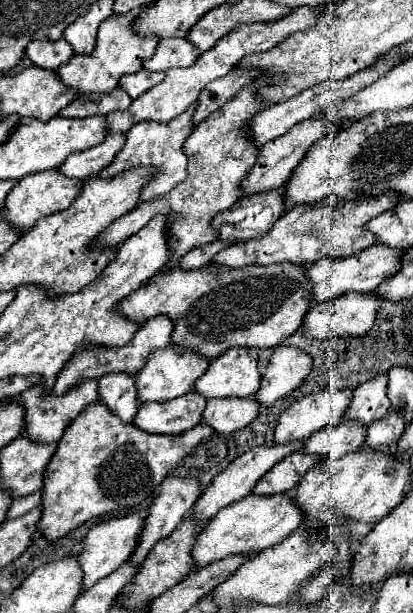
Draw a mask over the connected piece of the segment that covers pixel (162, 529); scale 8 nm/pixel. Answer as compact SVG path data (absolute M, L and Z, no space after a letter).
M170 475L162 481L160 485L160 495L154 499L152 507L148 509L148 515L144 519L144 525L142 525L142 531L138 535L138 541L136 541L136 547L134 547L134 553L132 557L128 559L130 563L134 565L140 565L144 561L144 557L148 555L150 547L158 541L158 539L164 539L166 535L170 535L178 525L180 521L190 513L192 505L196 503L200 495L200 483L196 479L188 479L188 477L176 477L176 475Z

